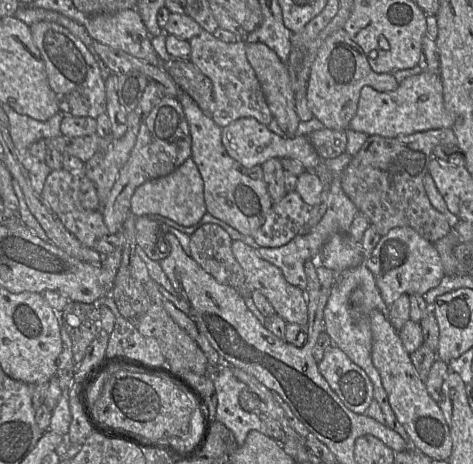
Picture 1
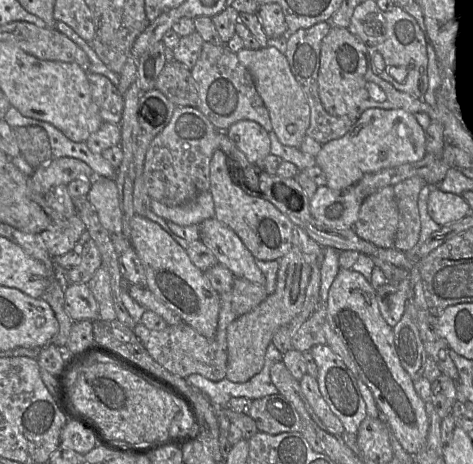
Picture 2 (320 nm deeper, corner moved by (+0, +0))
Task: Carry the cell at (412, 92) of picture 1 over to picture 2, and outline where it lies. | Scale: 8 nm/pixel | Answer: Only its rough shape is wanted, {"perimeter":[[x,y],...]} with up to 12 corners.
{"perimeter":[[369,108],[315,161],[341,190],[415,163],[426,130],[415,114]]}

